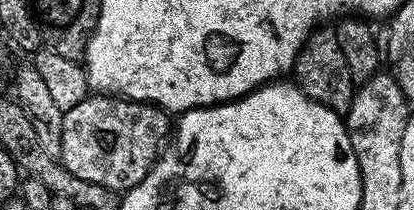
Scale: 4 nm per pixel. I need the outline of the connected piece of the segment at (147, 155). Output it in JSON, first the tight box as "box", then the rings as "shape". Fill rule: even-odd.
{"box":[58,93,169,192],"shape":[[[92,93],[81,104],[63,111],[58,161],[81,180],[126,192],[143,181],[169,138],[168,111],[149,102],[130,102],[110,94]]]}

